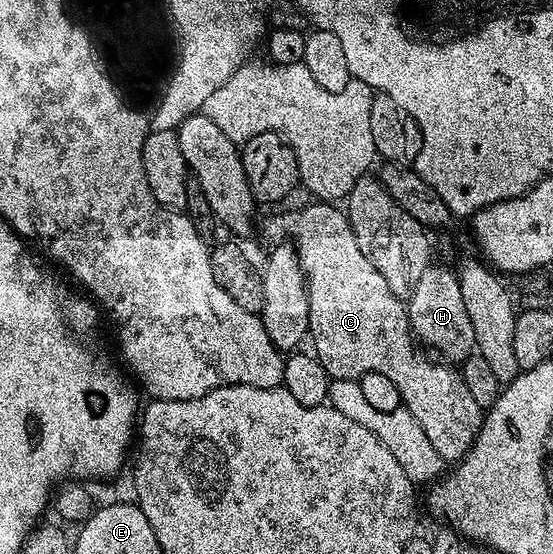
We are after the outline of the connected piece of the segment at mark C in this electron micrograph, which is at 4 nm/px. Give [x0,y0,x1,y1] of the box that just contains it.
[264,202,485,461]

